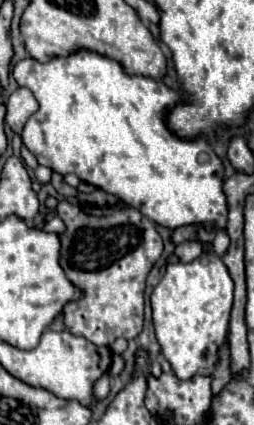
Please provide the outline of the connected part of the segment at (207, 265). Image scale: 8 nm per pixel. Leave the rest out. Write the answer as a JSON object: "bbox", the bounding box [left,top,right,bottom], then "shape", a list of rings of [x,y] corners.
{"bbox":[151,253,233,380],"shape":[[[203,253],[193,262],[169,264],[151,294],[152,321],[161,352],[179,380],[209,372],[219,360],[219,348],[229,332],[233,280],[217,254]]]}

